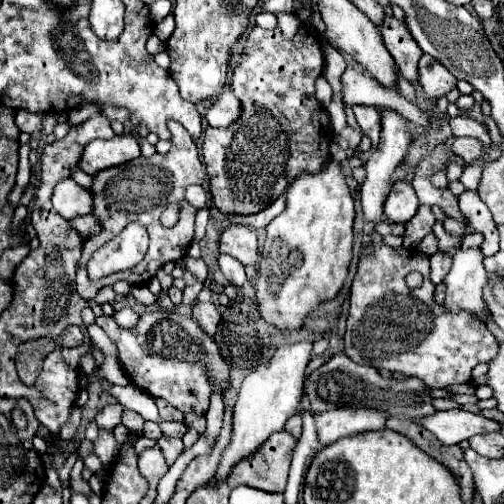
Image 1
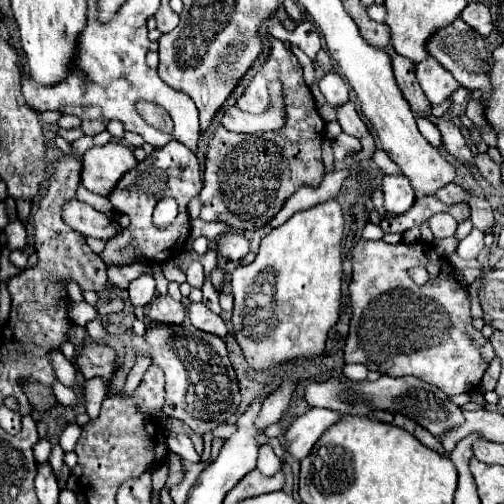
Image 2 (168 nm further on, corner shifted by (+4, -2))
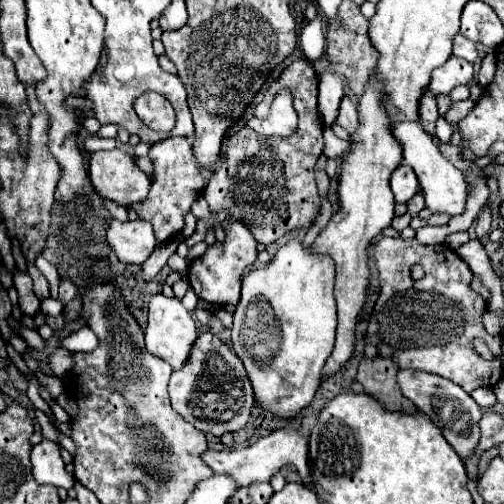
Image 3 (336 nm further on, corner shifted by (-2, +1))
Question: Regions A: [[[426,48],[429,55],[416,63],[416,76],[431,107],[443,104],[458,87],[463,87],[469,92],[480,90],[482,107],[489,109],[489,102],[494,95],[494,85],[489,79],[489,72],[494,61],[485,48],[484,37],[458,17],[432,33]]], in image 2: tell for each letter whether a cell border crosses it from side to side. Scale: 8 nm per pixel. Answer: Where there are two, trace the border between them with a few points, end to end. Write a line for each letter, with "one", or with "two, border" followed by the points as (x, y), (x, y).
A: two, border (429, 56), (433, 57), (459, 86)

